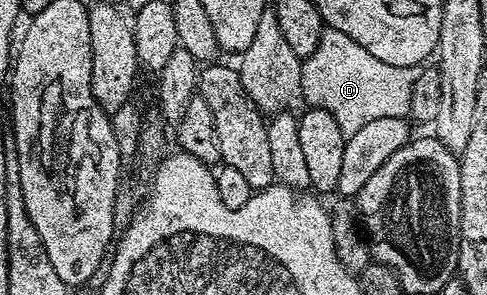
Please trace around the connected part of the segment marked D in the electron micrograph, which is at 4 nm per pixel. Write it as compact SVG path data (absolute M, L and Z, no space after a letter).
M324 27L317 50L305 57L302 66L304 101L310 107L329 110L346 137L377 118L403 118L409 113L416 73L405 66L389 66L389 62L373 58L365 46L353 42L353 38L341 34L341 30Z

